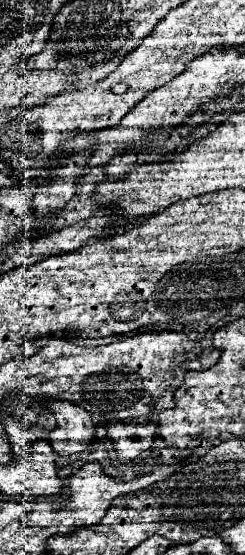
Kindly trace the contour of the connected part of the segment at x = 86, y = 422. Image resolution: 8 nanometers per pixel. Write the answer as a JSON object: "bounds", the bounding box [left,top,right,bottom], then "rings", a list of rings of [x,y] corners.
{"bounds":[47,400,95,456],"rings":[[[49,400],[47,410],[57,418],[57,426],[49,432],[49,442],[57,454],[67,456],[89,448],[89,444],[83,442],[95,438],[95,424],[85,408],[65,404],[65,400]]]}

